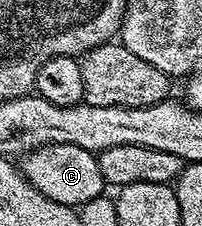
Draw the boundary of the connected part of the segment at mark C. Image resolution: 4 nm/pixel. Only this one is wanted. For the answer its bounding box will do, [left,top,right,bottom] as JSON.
[20,143,104,208]

